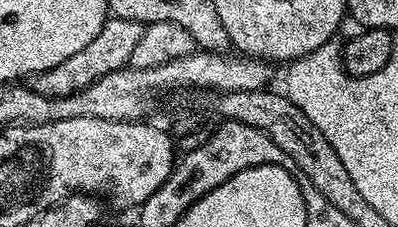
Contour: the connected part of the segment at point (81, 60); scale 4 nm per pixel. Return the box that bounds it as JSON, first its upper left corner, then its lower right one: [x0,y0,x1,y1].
[29,17,144,97]

